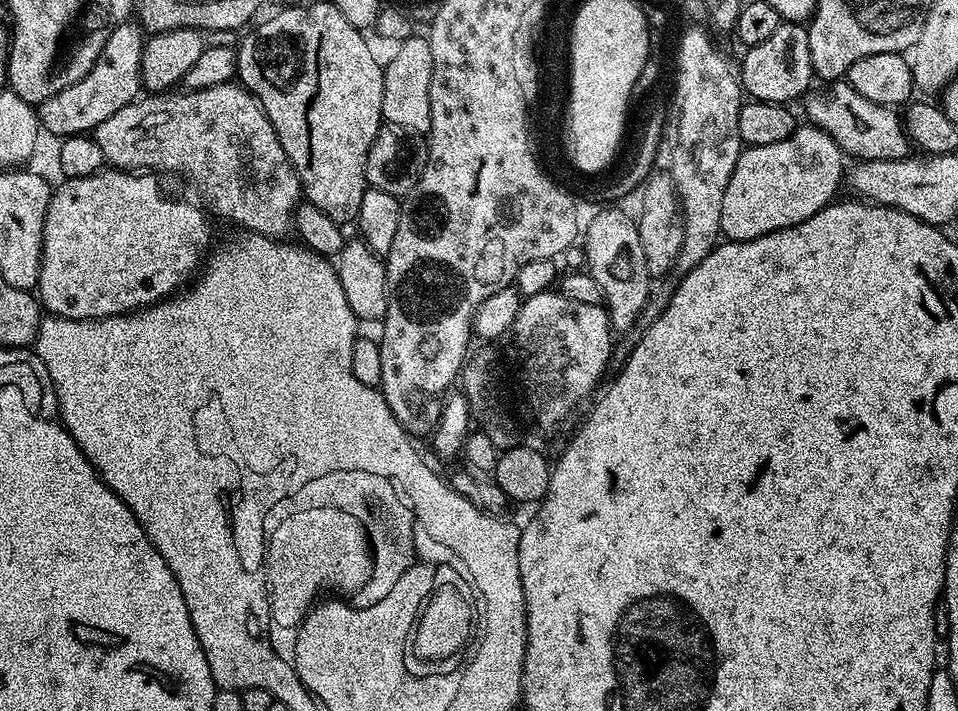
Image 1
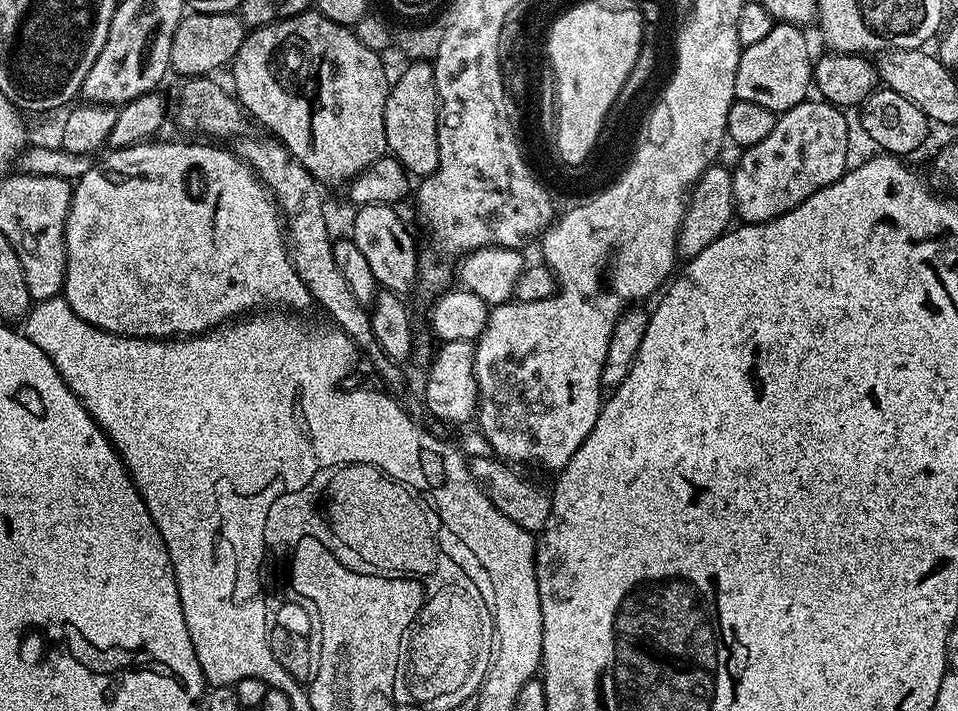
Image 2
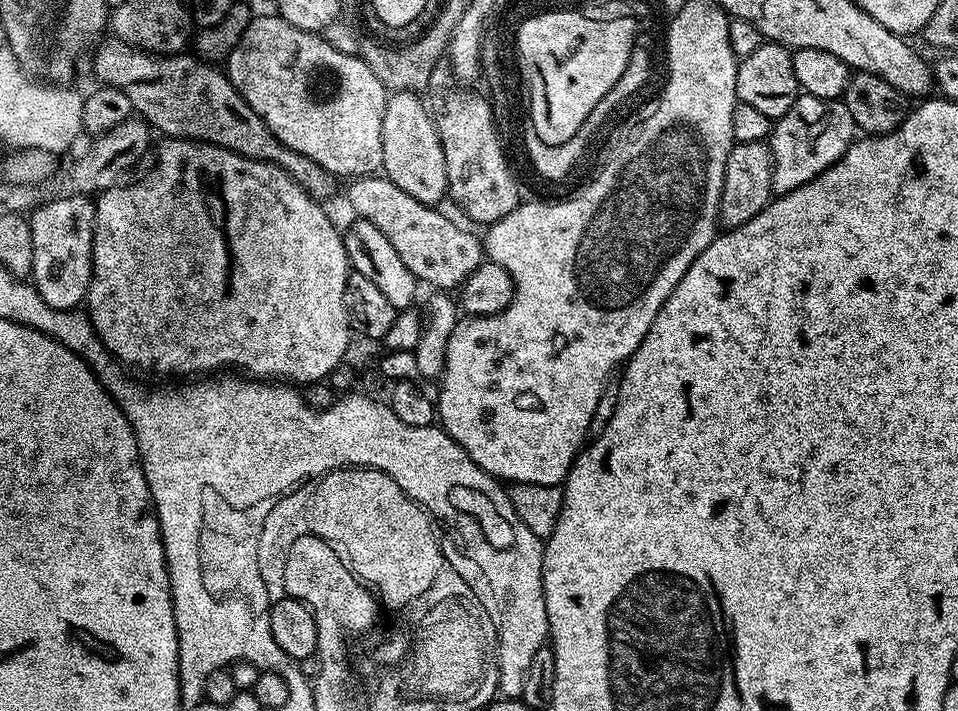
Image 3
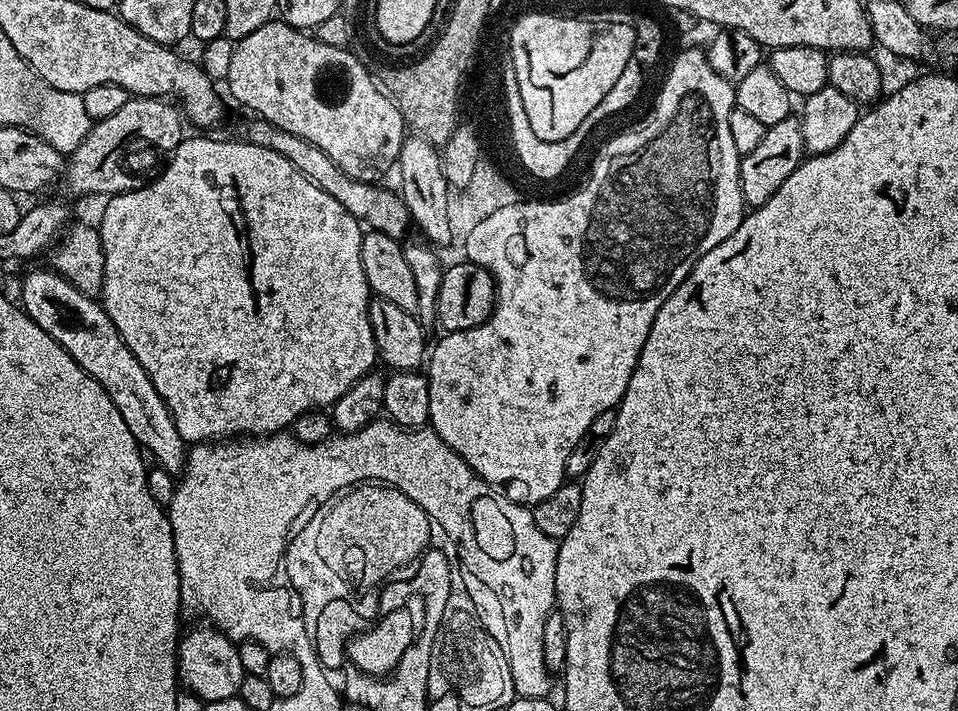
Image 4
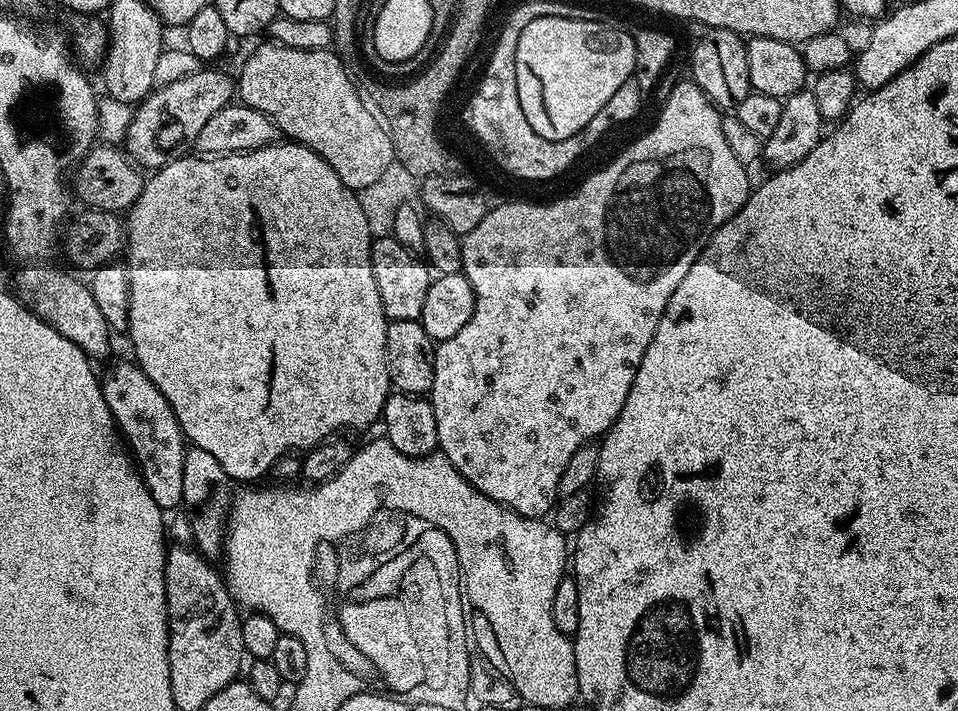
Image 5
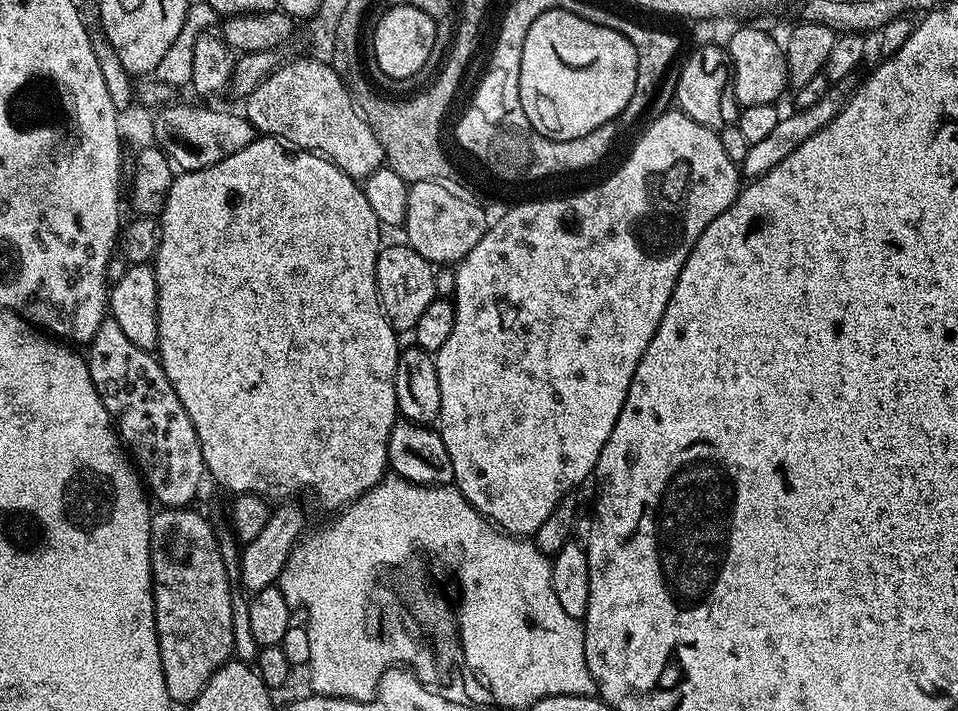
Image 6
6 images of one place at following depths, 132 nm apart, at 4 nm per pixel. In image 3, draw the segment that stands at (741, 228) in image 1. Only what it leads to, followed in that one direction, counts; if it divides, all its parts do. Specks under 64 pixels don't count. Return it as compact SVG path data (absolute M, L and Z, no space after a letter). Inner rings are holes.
M807 94L797 96L794 106L775 121L770 137L773 193L798 190L798 186L806 186L806 182L818 178L818 174L837 164L842 154L846 154L857 132L843 99L823 100Z

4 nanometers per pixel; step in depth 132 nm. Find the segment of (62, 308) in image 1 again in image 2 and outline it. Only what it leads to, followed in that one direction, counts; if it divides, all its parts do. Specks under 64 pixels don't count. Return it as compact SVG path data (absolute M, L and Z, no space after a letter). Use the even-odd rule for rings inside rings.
M141 142L139 144L131 144L128 148L118 148L109 151L105 160L97 159L93 163L90 170L86 170L86 174L82 174L80 179L75 181L72 189L72 205L68 207L68 217L66 218L66 226L64 227L64 249L66 250L66 270L64 271L64 286L62 295L64 301L74 310L74 314L78 314L78 318L82 318L90 326L101 328L107 332L113 332L115 336L139 336L142 340L162 340L165 338L187 338L189 336L198 336L201 332L209 332L212 328L219 328L222 324L235 321L237 318L243 317L245 314L251 313L253 310L296 310L292 308L308 308L313 307L314 301L308 293L308 287L302 282L302 278L298 278L298 274L294 270L294 266L288 257L288 246L286 243L286 229L282 223L282 213L272 198L272 193L268 191L265 184L261 184L260 179L256 177L251 166L245 164L235 151L224 148L215 148L215 143L200 142L204 144L152 144L154 142Z

